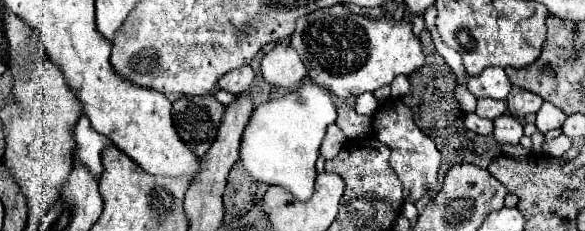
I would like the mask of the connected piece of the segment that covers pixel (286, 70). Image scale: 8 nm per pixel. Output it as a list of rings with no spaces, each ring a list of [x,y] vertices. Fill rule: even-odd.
[[[278,44],[262,58],[262,76],[272,86],[296,90],[298,84],[306,78],[306,66],[292,46]]]

